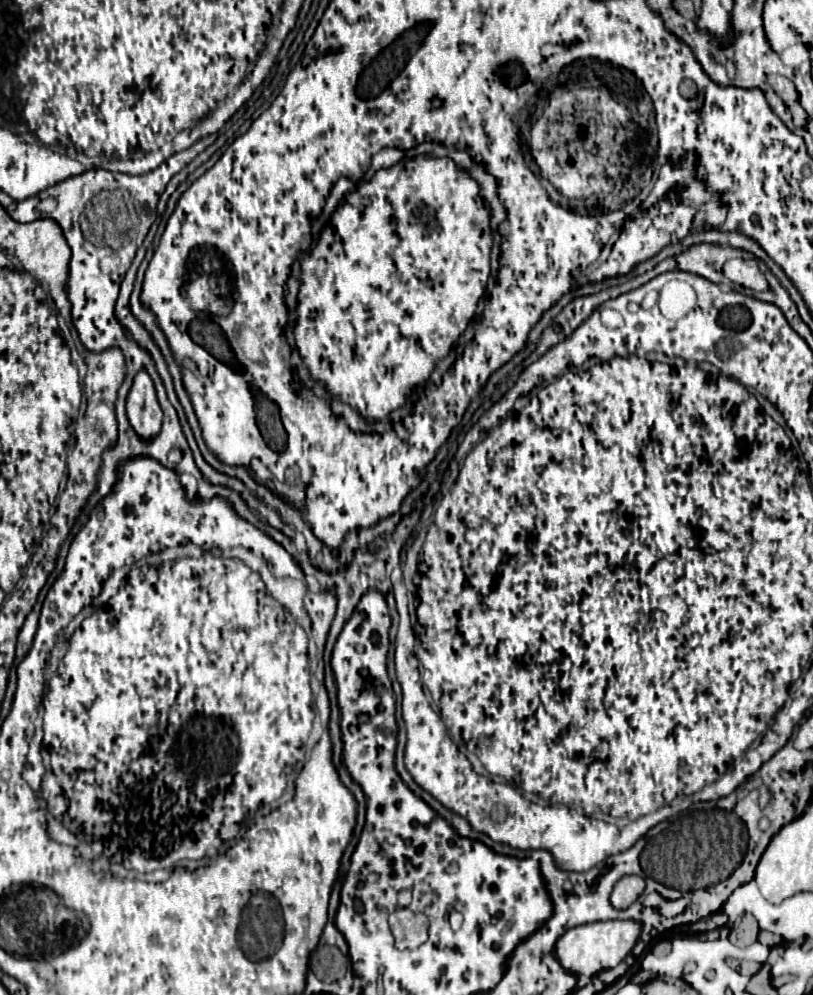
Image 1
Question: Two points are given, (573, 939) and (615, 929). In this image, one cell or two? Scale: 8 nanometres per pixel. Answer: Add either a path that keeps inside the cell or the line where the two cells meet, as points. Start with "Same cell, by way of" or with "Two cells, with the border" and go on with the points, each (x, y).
Same cell, by way of (598, 947)

